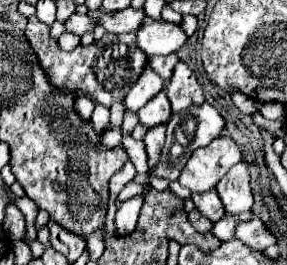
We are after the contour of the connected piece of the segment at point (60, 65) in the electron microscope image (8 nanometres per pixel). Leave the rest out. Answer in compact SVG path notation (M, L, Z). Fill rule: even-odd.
M30 16L26 38L30 40L30 46L38 54L38 60L54 86L72 90L76 96L84 94L102 106L110 106L114 100L124 100L130 86L138 80L138 74L142 74L142 66L146 64L146 54L138 50L136 34L104 34L90 46L80 44L72 52L66 52L54 38L50 38L50 26L42 24L36 16Z

